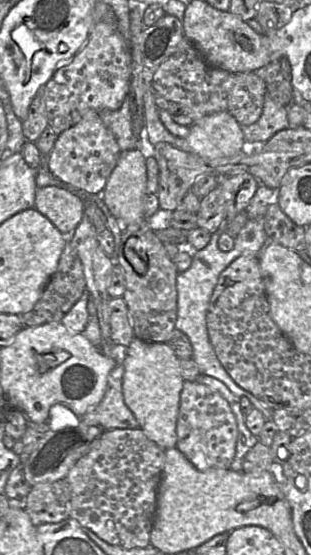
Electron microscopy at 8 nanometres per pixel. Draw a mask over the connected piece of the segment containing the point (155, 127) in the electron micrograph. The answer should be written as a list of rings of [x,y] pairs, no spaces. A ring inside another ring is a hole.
[[[148,89],[144,95],[144,127],[148,140],[154,145],[166,142],[188,152],[185,139],[171,134],[160,121],[160,109],[156,106],[153,97],[153,89]]]

